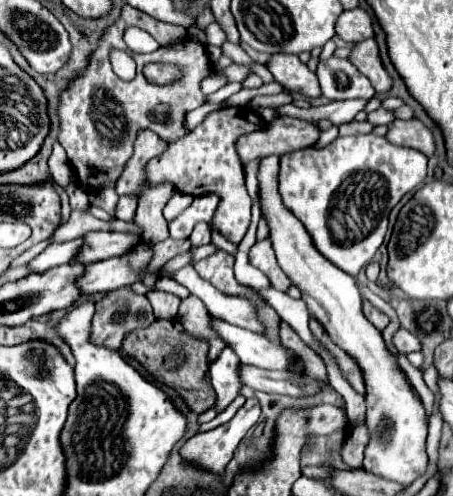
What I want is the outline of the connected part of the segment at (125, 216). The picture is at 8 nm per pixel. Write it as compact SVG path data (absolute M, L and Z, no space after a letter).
M121 196L119 198L119 204L117 204L117 210L115 210L115 218L125 220L125 222L131 222L133 216L135 216L135 208L137 208L137 200L135 198Z

